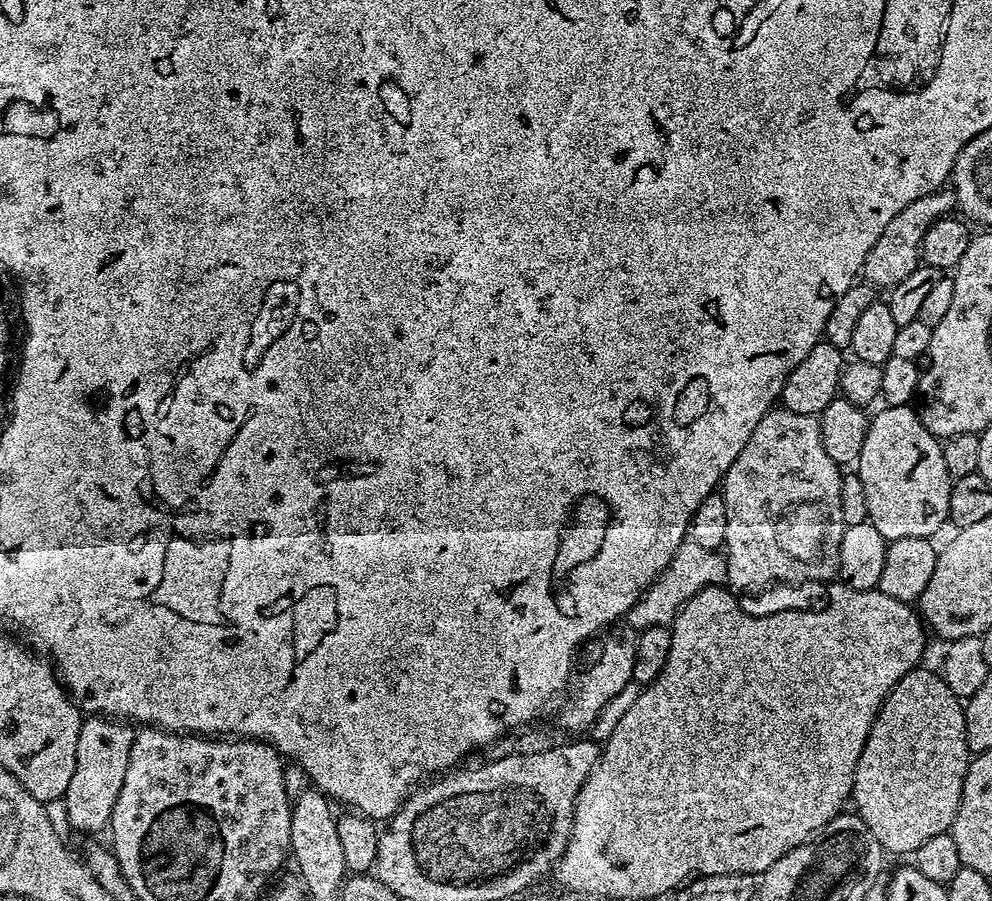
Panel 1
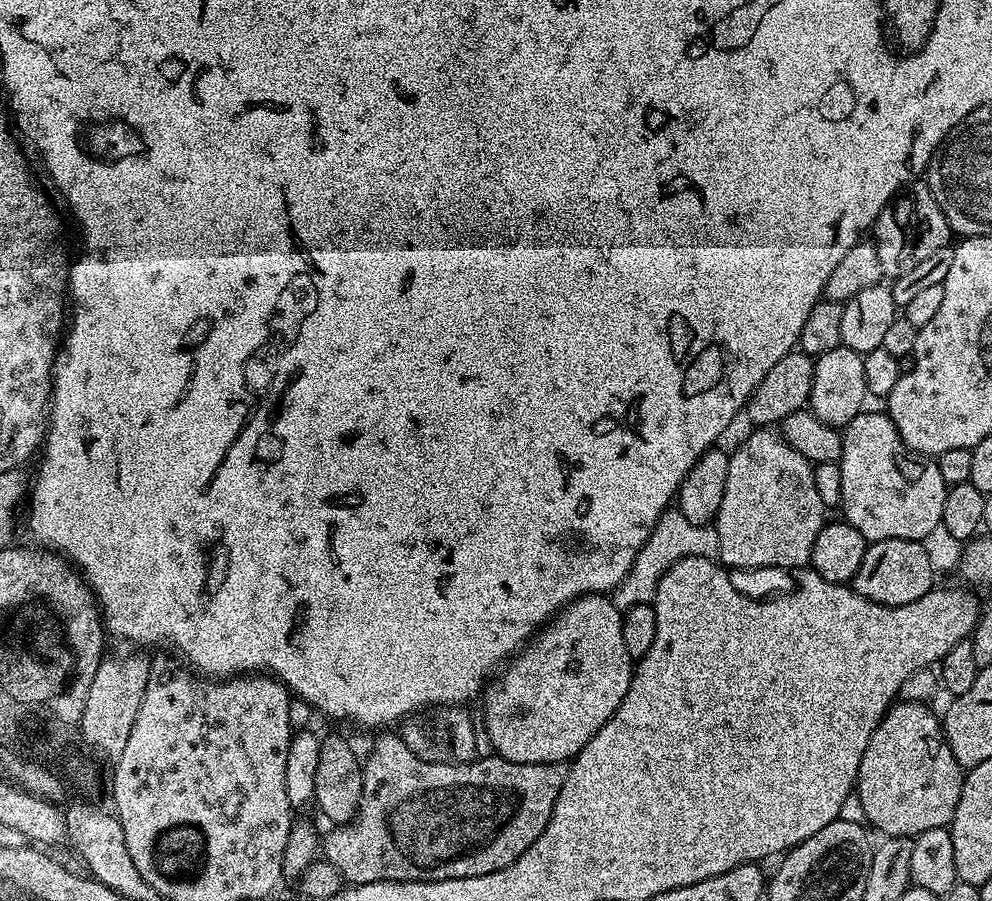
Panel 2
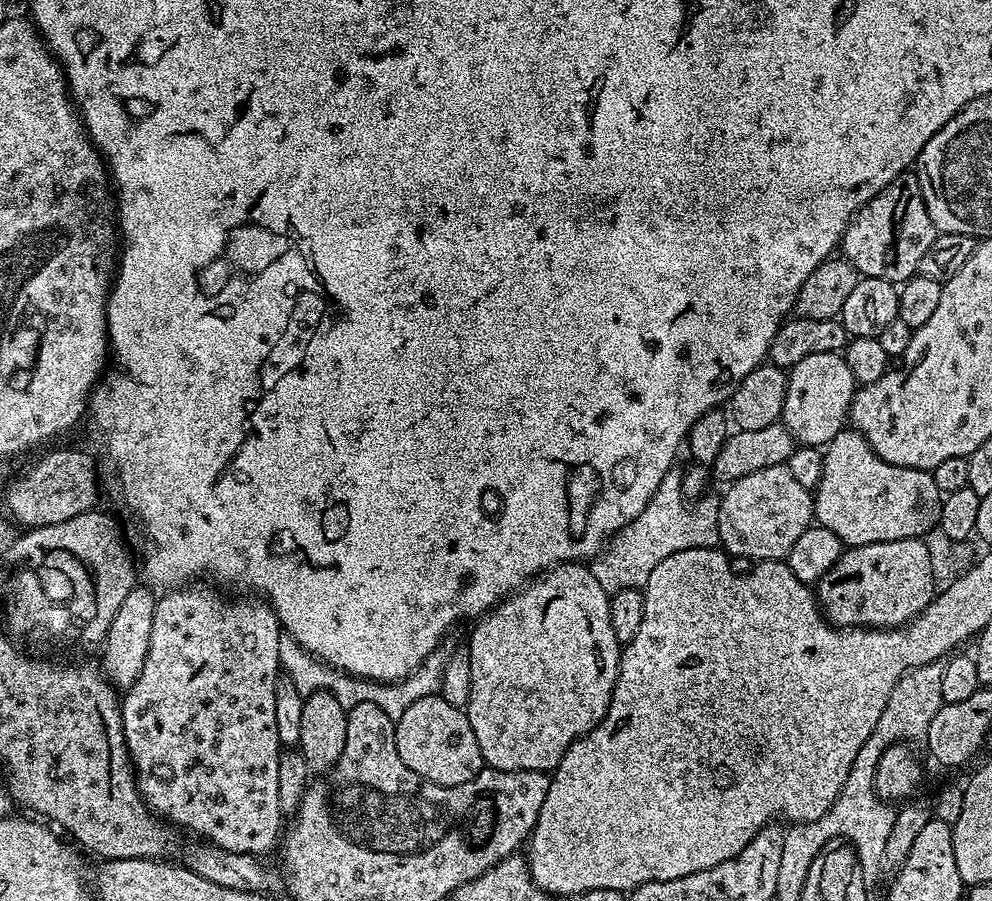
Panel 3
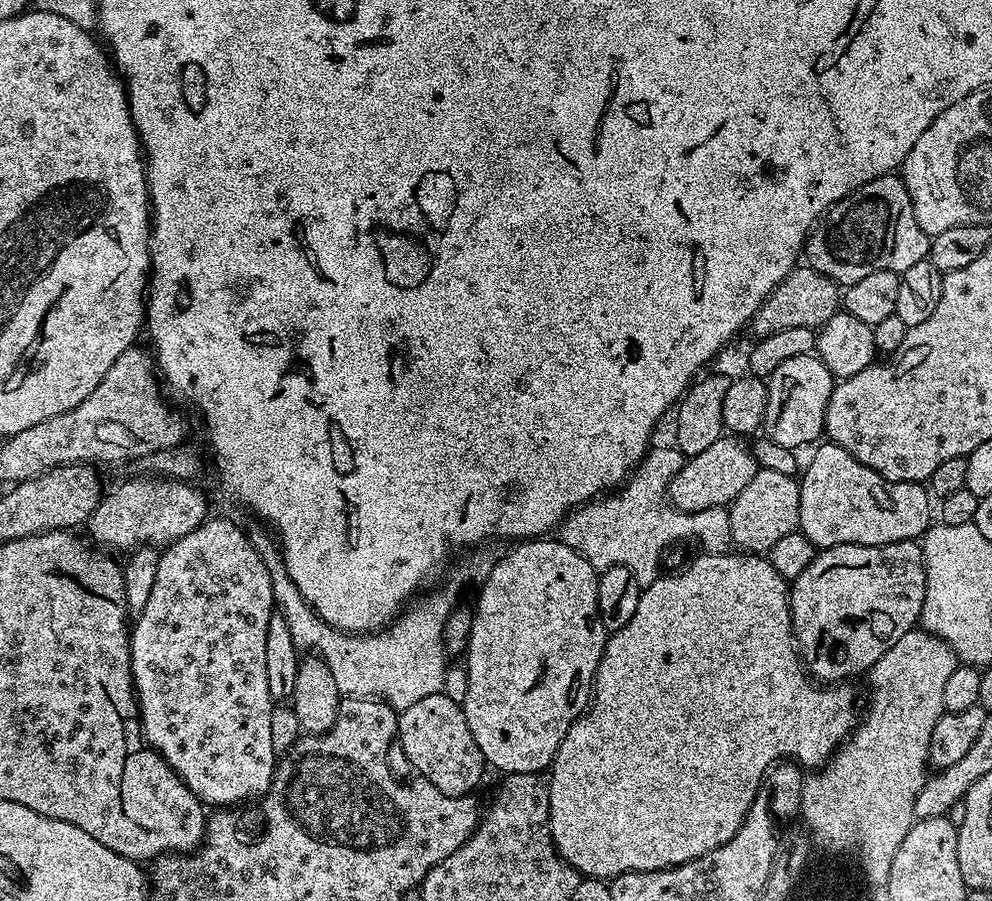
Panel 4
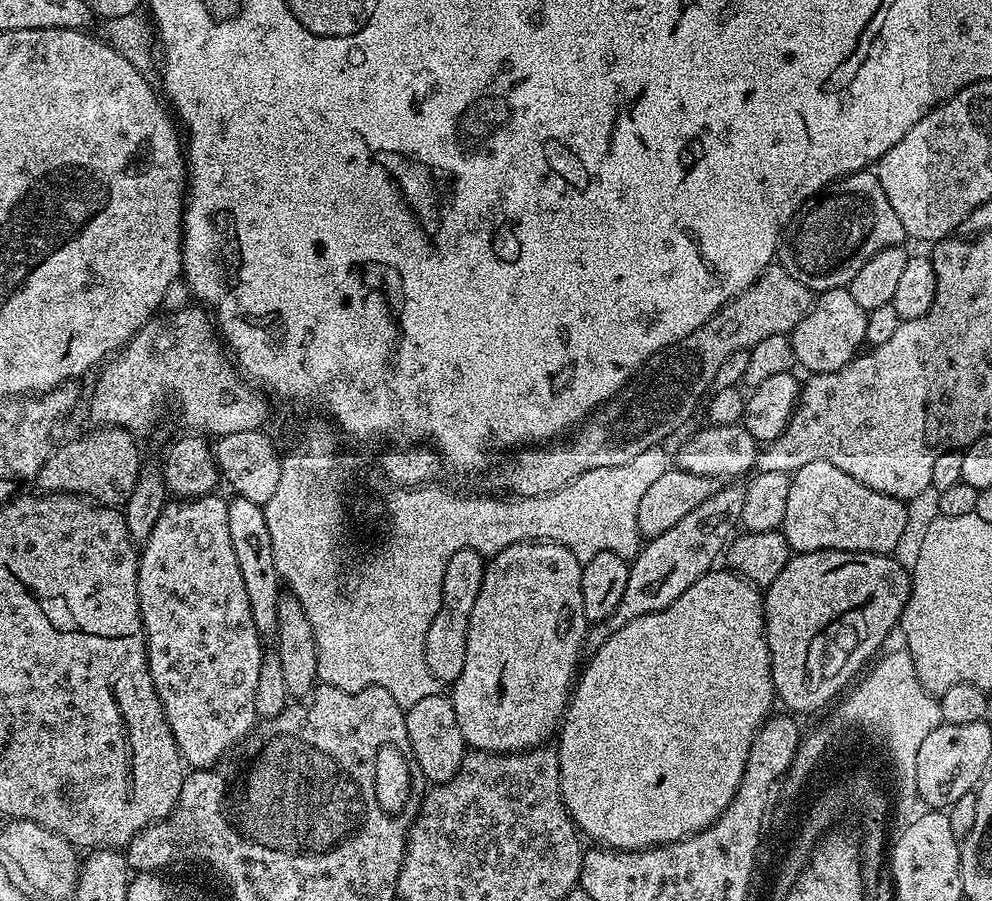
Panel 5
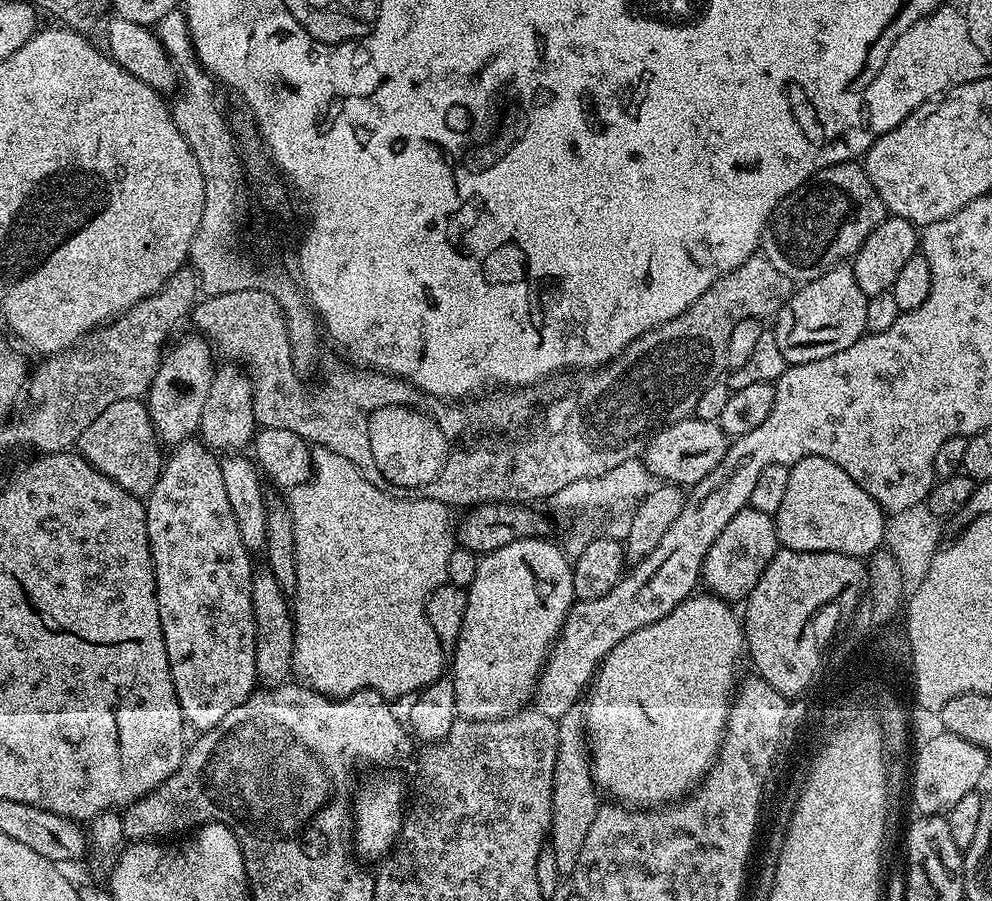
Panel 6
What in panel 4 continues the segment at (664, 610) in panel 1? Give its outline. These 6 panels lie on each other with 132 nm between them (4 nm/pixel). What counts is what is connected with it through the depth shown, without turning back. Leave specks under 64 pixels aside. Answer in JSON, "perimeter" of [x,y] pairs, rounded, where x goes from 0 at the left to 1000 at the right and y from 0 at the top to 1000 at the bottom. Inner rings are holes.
{"perimeter":[[[654,496],[649,509],[629,534],[623,548],[594,555],[577,565],[563,583],[563,597],[577,608],[580,616],[591,619],[603,633],[631,628],[646,650],[657,648],[666,638],[665,620],[672,608],[689,599],[707,604],[711,614],[728,617],[739,612],[734,564],[717,564],[703,568],[684,568],[673,553],[677,528],[688,522],[692,507],[684,497]]]}

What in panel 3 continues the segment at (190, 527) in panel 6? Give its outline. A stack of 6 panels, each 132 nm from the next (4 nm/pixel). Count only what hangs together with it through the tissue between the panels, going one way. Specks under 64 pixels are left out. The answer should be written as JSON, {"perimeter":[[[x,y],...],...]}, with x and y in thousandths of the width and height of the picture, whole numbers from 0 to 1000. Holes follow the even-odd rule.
{"perimeter":[[[198,650],[174,651],[158,665],[155,677],[155,696],[151,699],[151,717],[147,721],[147,730],[143,735],[143,746],[139,748],[139,752],[133,758],[132,764],[124,769],[121,784],[121,796],[125,802],[125,822],[129,829],[129,842],[135,853],[141,885],[158,907],[164,908],[178,920],[191,919],[198,930],[216,937],[220,941],[227,941],[230,946],[249,946],[252,950],[261,951],[266,948],[262,946],[272,945],[277,935],[279,938],[284,926],[284,915],[282,919],[284,902],[280,895],[280,846],[284,827],[276,798],[276,766],[278,755],[284,748],[282,688],[278,685],[274,671],[265,665],[229,666],[228,663],[218,658],[221,656],[217,651],[194,651]]]}

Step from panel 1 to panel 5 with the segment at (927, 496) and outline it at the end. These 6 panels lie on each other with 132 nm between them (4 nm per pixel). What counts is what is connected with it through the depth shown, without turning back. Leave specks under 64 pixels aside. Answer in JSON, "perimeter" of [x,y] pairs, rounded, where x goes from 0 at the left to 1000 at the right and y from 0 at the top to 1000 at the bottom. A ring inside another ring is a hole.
{"perimeter":[[[817,513],[803,524],[797,525],[796,548],[792,553],[792,570],[788,589],[794,599],[799,614],[824,613],[840,608],[850,613],[885,613],[899,615],[904,610],[911,589],[915,586],[916,560],[905,553],[897,553],[893,548],[885,548],[885,544],[877,544],[869,539],[857,526],[849,526],[845,517],[837,517],[837,513]]]}

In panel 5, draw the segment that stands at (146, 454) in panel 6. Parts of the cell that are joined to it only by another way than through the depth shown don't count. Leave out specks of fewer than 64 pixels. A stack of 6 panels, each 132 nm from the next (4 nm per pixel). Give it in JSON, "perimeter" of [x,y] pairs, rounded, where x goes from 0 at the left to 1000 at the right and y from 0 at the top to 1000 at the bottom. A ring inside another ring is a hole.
{"perimeter":[[[101,473],[93,478],[97,479],[69,488],[53,499],[40,519],[38,536],[48,548],[76,548],[105,562],[124,562],[129,558],[141,528],[143,507],[137,494],[138,485],[123,474]]]}

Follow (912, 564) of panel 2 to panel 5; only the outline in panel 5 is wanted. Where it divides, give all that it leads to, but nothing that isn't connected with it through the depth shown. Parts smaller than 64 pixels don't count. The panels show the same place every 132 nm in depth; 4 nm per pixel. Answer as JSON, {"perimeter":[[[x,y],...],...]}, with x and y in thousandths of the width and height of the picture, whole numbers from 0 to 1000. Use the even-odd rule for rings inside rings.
{"perimeter":[[[834,608],[824,613],[803,613],[788,628],[788,637],[780,642],[780,646],[774,649],[769,658],[770,664],[770,707],[776,721],[776,735],[778,736],[778,756],[782,762],[782,770],[785,780],[791,781],[793,789],[798,792],[807,792],[810,790],[826,790],[834,787],[839,776],[848,771],[847,762],[850,761],[851,755],[843,750],[855,737],[855,731],[863,724],[866,715],[871,715],[876,710],[879,715],[887,715],[899,700],[904,700],[908,684],[911,683],[911,674],[915,667],[915,661],[919,657],[919,640],[914,629],[903,623],[904,618],[899,615],[888,615],[885,613],[850,613]]]}

